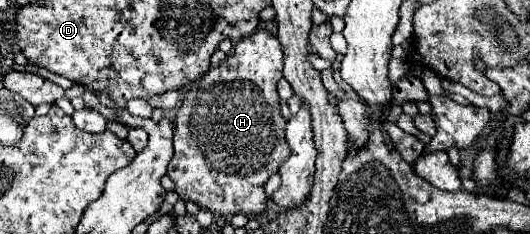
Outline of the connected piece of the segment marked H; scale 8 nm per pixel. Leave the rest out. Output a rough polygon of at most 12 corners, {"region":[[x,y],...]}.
{"region":[[241,39],[187,87],[167,175],[183,201],[263,213],[291,153],[281,43]]}

